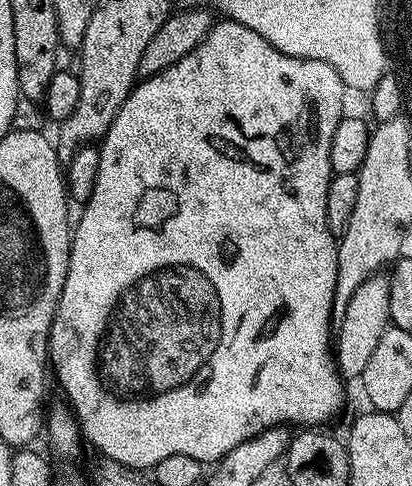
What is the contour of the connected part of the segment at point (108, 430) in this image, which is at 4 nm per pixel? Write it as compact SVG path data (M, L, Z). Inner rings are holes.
M225 18L214 23L213 29L209 31L207 38L198 48L191 49L187 55L179 58L179 62L175 62L175 66L167 66L167 70L163 70L159 74L144 77L134 87L133 92L127 98L127 102L123 102L119 114L115 114L115 122L111 122L111 126L99 144L101 149L99 178L95 178L95 190L88 202L80 209L81 217L78 220L76 217L75 227L71 232L69 269L67 270L67 278L63 282L63 290L49 331L48 359L51 361L52 375L53 372L57 375L57 384L61 387L62 394L66 396L64 399L71 405L71 411L77 418L77 424L81 427L82 437L88 443L90 440L97 447L96 451L100 455L110 456L115 462L123 462L127 466L142 470L154 469L157 463L163 461L163 458L168 458L173 454L185 454L202 462L208 462L208 460L216 462L223 459L231 450L235 450L235 446L255 438L260 432L265 432L268 428L285 425L294 426L293 424L301 424L297 426L321 426L324 425L321 424L324 420L331 419L340 410L341 403L345 400L344 386L346 387L346 385L343 383L341 373L337 370L337 362L331 351L331 328L329 332L329 324L334 323L333 299L335 298L337 276L313 276L313 232L305 232L305 192L301 192L301 176L313 176L313 144L325 144L325 124L339 126L343 115L341 103L344 102L345 95L347 95L347 89L344 82L339 78L337 71L327 62L304 60L298 56L283 54L279 50L275 50L275 46L271 46L271 42L259 38L259 34L255 34L255 30L247 30L247 26ZM150 266L157 267L157 357L150 358L150 360L109 360L109 352L101 352L101 346L97 344L97 340L101 338L103 322L109 313L109 307L111 307L111 298L116 298L117 291L120 288L126 288L127 282L132 282L135 279L135 274L149 272Z

